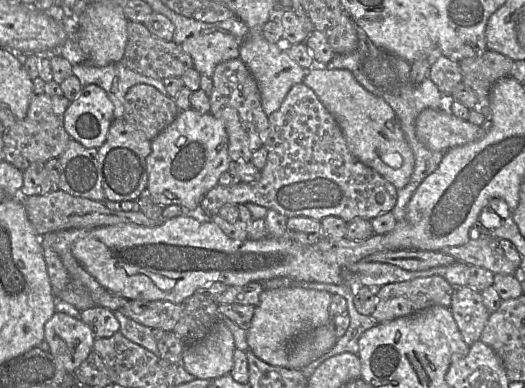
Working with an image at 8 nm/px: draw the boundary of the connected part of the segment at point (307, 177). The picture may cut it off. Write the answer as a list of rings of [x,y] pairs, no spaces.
[[[303,83],[294,85],[280,108],[268,116],[269,135],[264,147],[267,162],[258,182],[239,183],[233,186],[216,185],[201,199],[201,213],[212,218],[226,205],[254,203],[267,209],[274,209],[286,217],[306,216],[321,221],[327,216],[340,217],[347,223],[364,218],[372,220],[380,214],[393,210],[398,190],[379,173],[364,165],[349,151],[343,133],[316,94]]]

